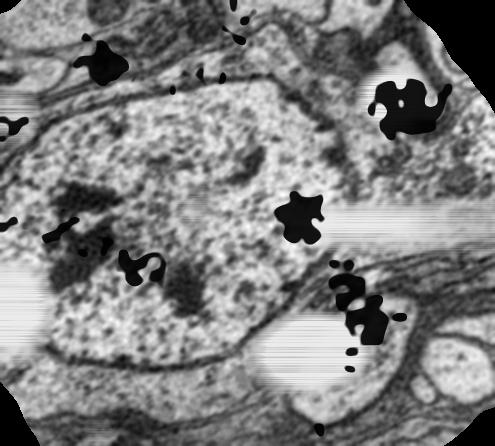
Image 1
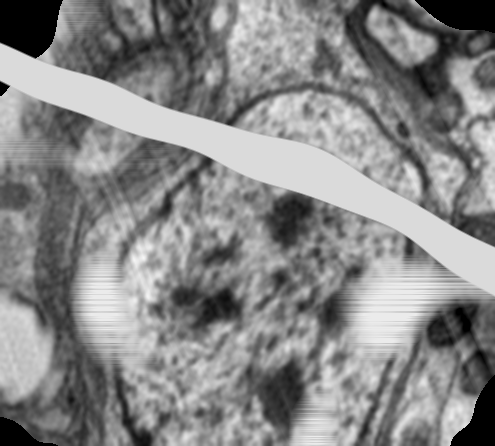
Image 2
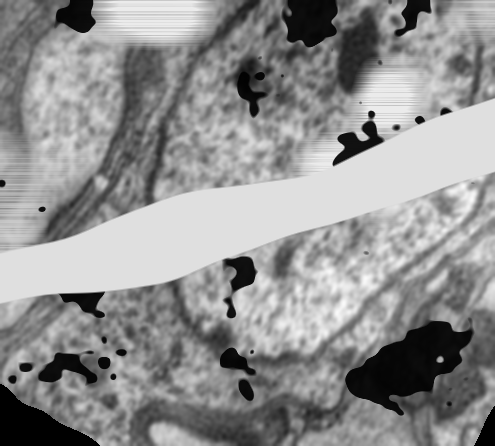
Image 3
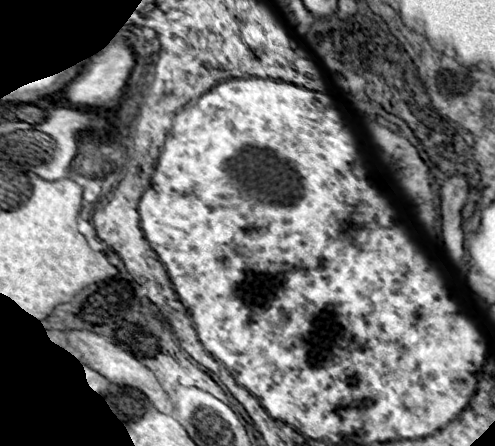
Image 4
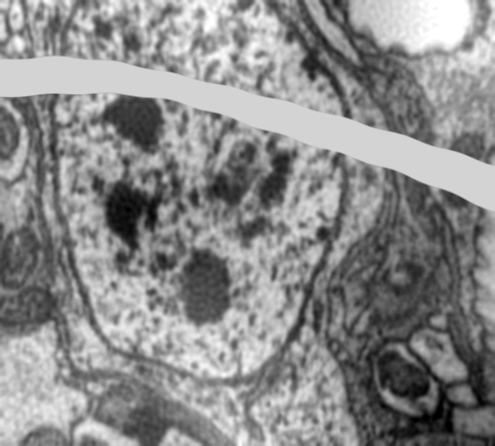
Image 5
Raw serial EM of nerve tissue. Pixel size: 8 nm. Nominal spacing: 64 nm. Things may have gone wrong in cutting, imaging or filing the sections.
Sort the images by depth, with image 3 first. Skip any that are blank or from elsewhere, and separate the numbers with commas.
3, 1, 2, 5, 4

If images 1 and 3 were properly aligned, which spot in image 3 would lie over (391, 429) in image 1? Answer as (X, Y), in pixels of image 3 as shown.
(3, 57)

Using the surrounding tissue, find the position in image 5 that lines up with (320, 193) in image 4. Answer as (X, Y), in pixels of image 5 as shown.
(220, 238)

